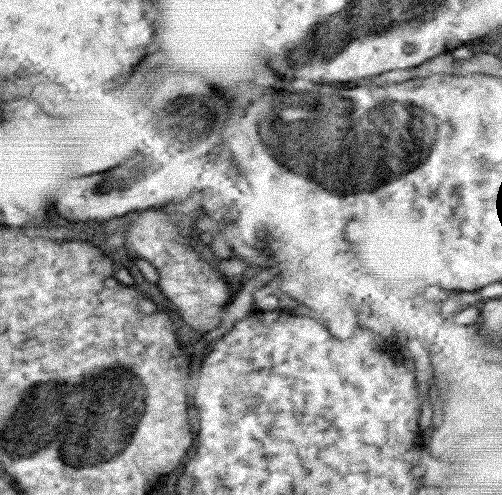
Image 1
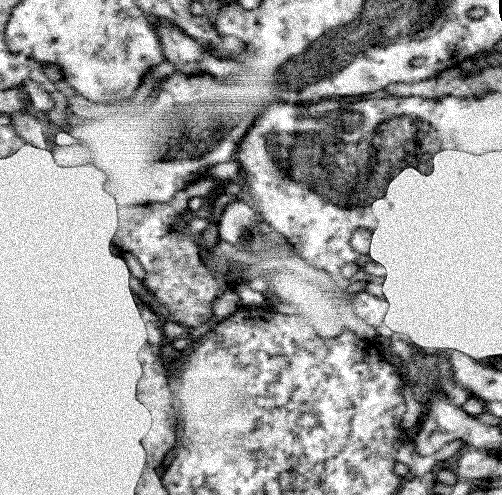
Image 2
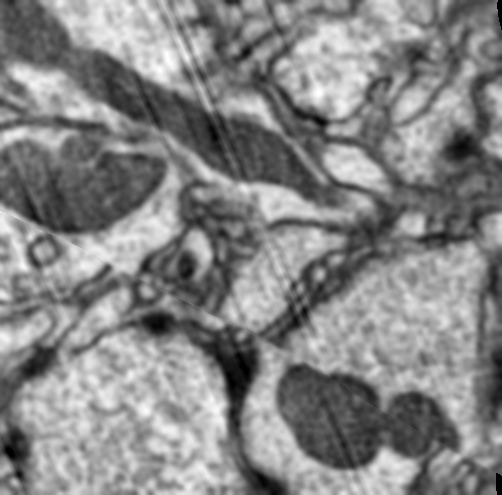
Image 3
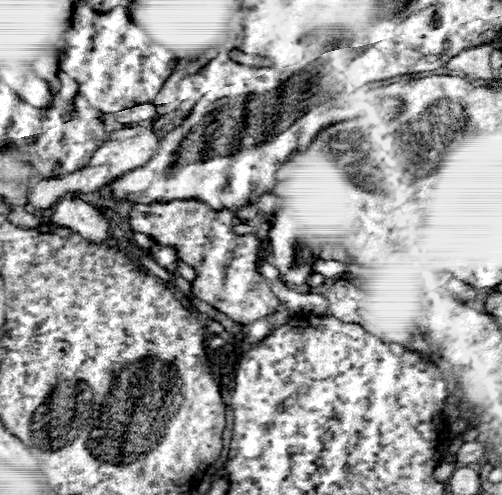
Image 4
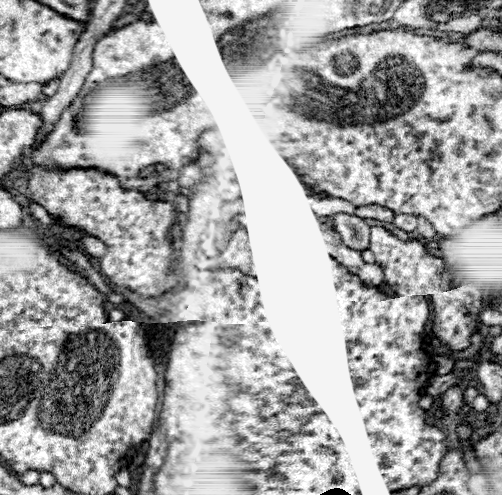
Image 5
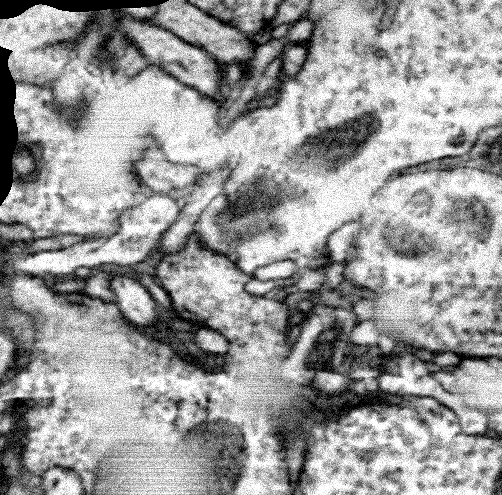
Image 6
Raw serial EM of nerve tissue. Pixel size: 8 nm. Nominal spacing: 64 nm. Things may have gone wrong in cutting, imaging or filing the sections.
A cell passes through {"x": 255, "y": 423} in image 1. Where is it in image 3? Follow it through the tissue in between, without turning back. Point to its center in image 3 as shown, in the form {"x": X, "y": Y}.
{"x": 131, "y": 490}

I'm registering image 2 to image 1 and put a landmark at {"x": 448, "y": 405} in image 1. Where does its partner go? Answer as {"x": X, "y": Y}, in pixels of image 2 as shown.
{"x": 433, "y": 403}

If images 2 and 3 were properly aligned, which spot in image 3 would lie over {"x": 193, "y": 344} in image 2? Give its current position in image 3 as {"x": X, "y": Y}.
{"x": 217, "y": 352}

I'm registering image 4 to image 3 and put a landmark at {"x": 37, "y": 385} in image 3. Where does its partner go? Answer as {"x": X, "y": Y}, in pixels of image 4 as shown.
{"x": 426, "y": 371}

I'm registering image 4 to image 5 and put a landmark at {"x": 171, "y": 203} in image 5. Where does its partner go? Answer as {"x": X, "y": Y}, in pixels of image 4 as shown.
{"x": 258, "y": 235}

